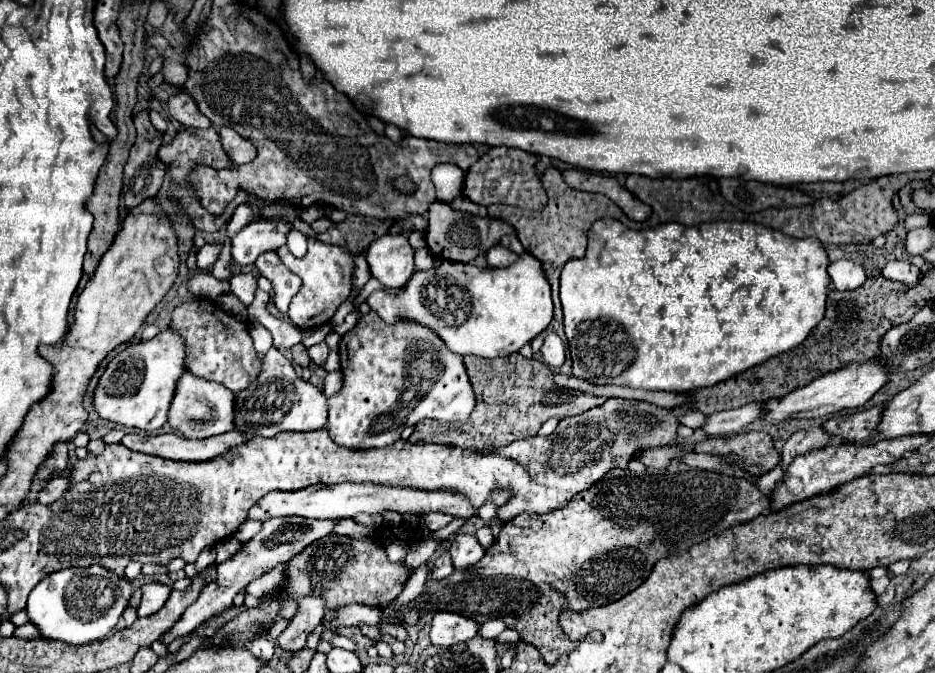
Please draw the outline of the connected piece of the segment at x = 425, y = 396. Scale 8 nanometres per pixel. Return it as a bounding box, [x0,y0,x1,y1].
[327,313,475,449]

